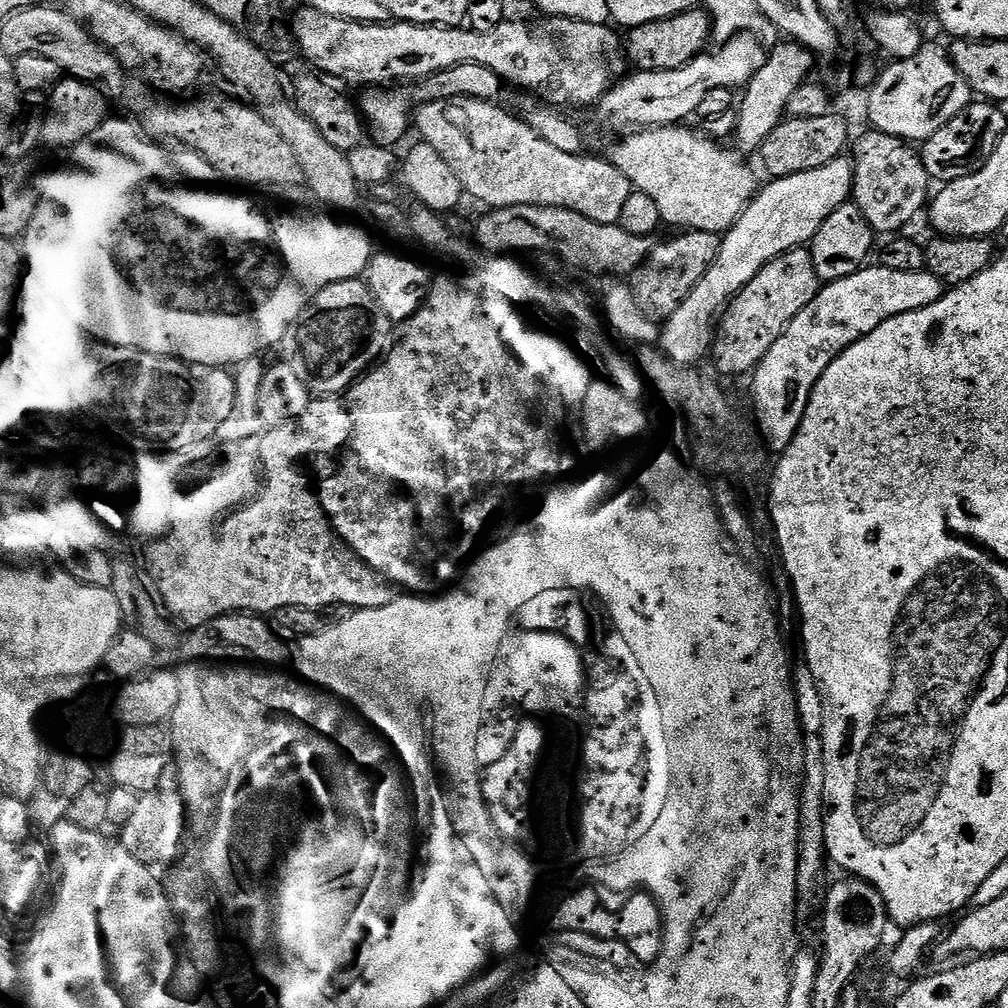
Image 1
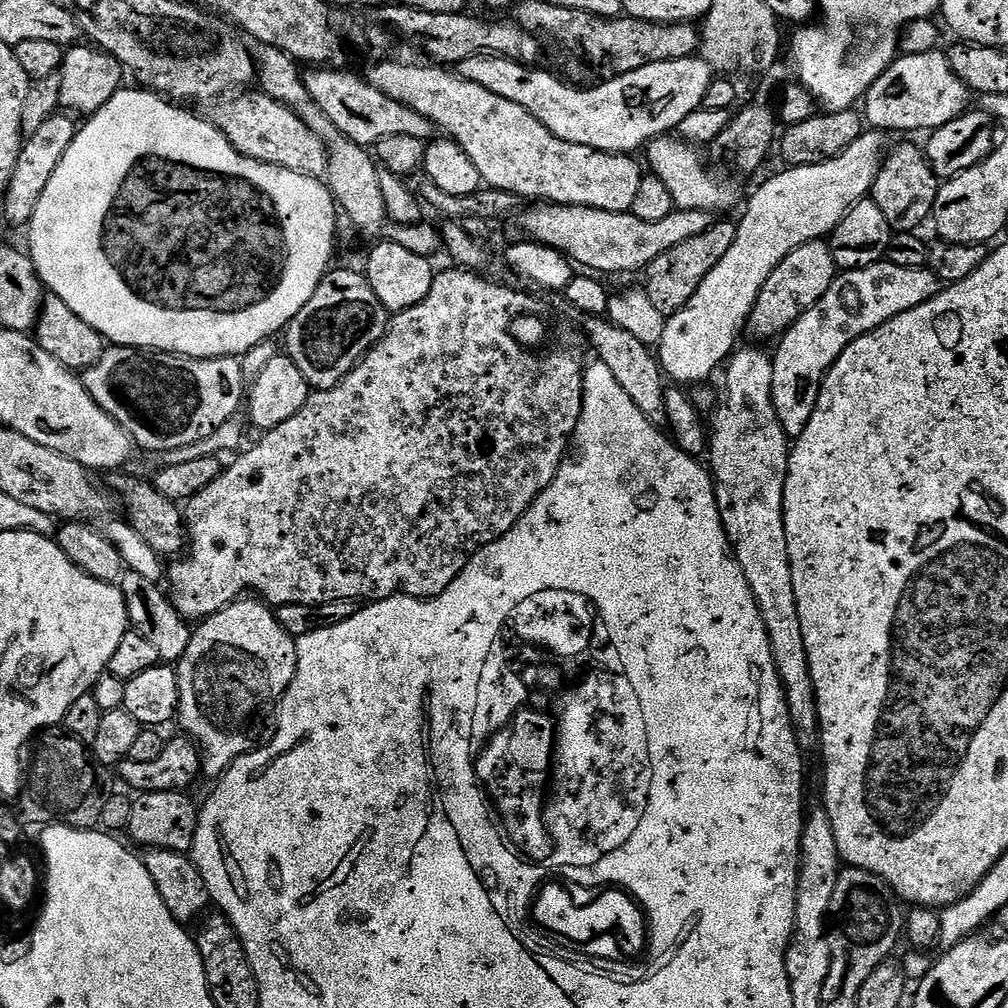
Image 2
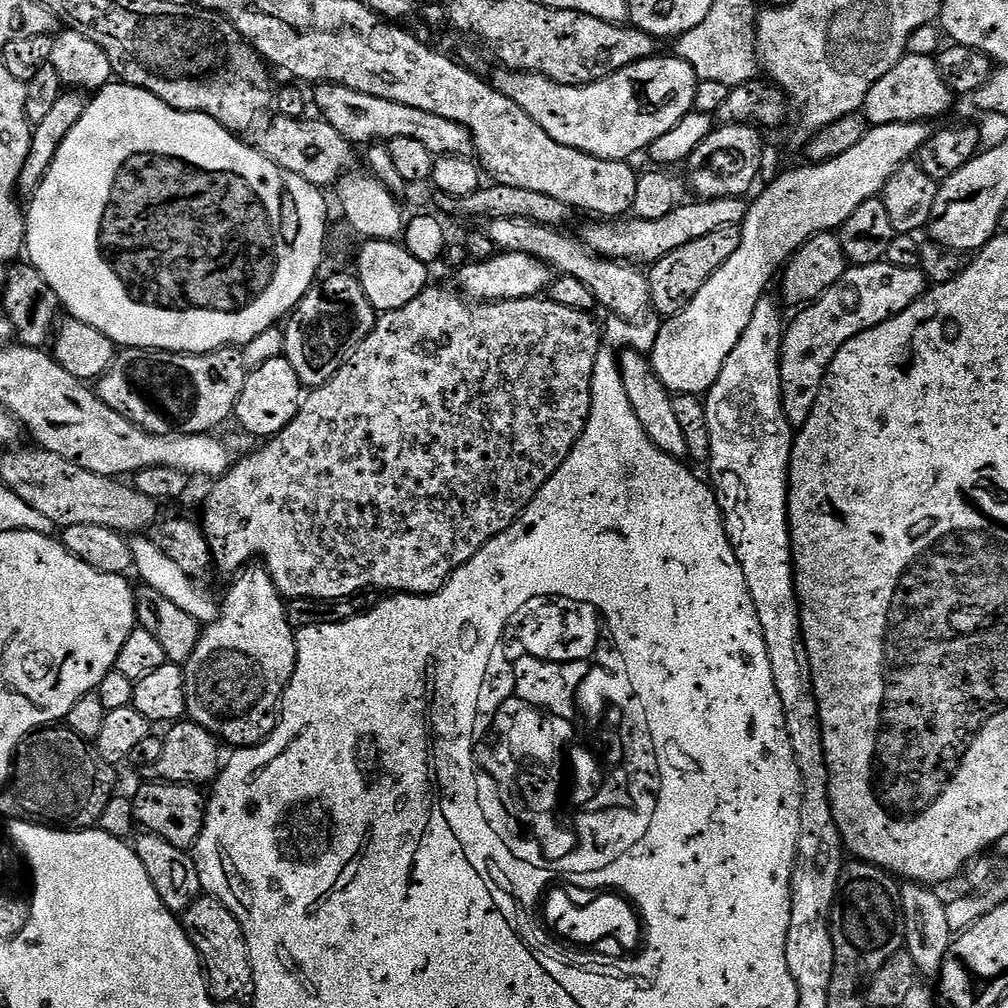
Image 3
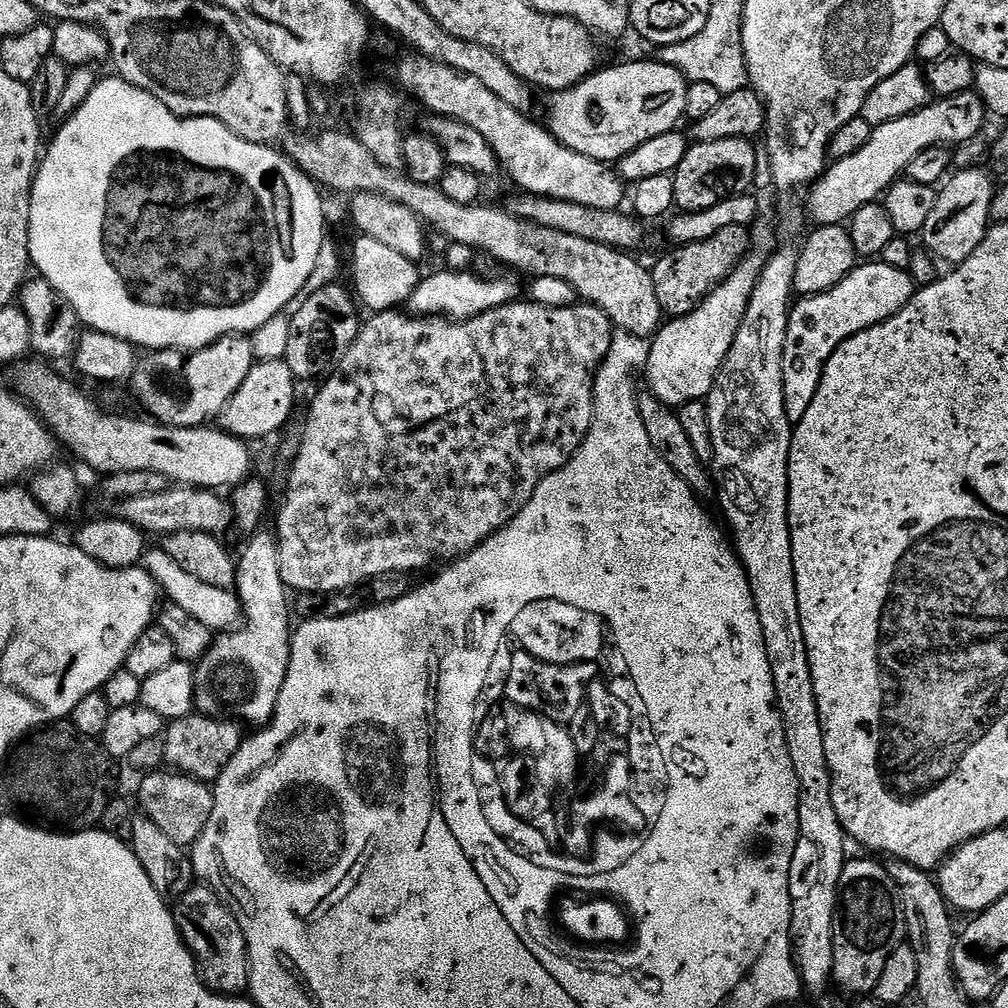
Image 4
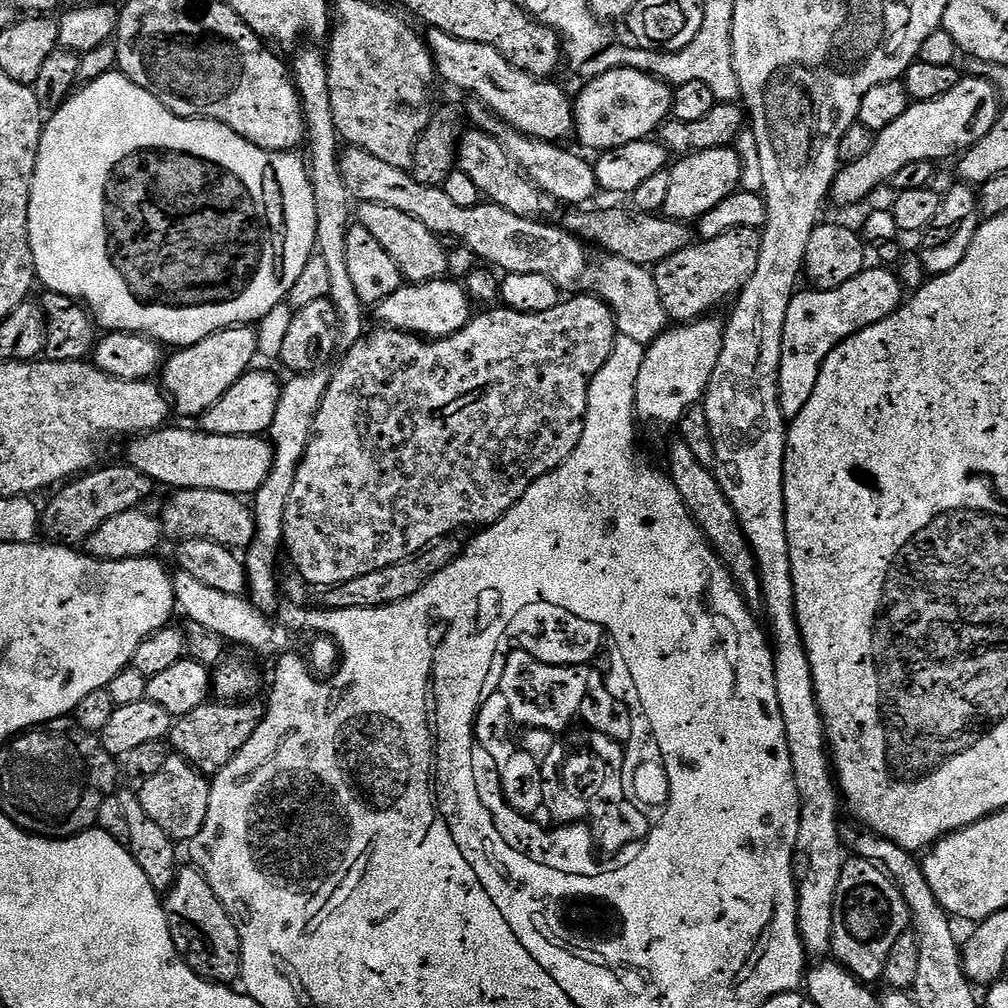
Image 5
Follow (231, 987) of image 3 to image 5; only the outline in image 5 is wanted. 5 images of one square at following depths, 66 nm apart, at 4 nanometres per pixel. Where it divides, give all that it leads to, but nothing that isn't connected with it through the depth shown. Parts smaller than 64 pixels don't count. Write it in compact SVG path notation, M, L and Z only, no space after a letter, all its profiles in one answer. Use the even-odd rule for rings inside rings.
M195 866L181 867L176 880L168 889L162 900L166 922L170 926L170 938L174 938L177 953L203 980L211 980L213 984L231 985L240 979L240 939L238 930L230 918L230 914L222 906L218 894L210 886L204 873Z

